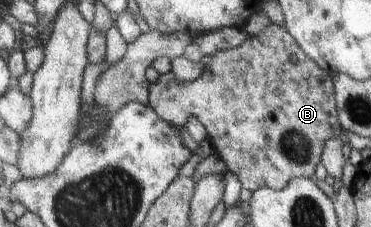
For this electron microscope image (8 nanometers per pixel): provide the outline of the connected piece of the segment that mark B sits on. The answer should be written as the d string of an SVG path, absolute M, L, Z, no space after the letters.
M270 24L260 35L250 36L246 42L236 48L221 50L212 55L212 61L206 65L203 74L194 81L179 81L172 72L160 74L158 79L148 84L149 103L151 108L163 119L174 123L175 127L183 127L188 117L196 117L206 128L207 139L213 146L214 154L224 160L228 171L232 171L240 180L243 187L256 191L257 189L270 188L273 190L283 190L287 183L294 178L314 177L316 165L321 161L324 142L329 137L340 136L342 127L338 117L338 110L335 102L332 75L323 70L314 60L304 53L304 50L296 43L296 40L286 31L286 28L276 24Z

